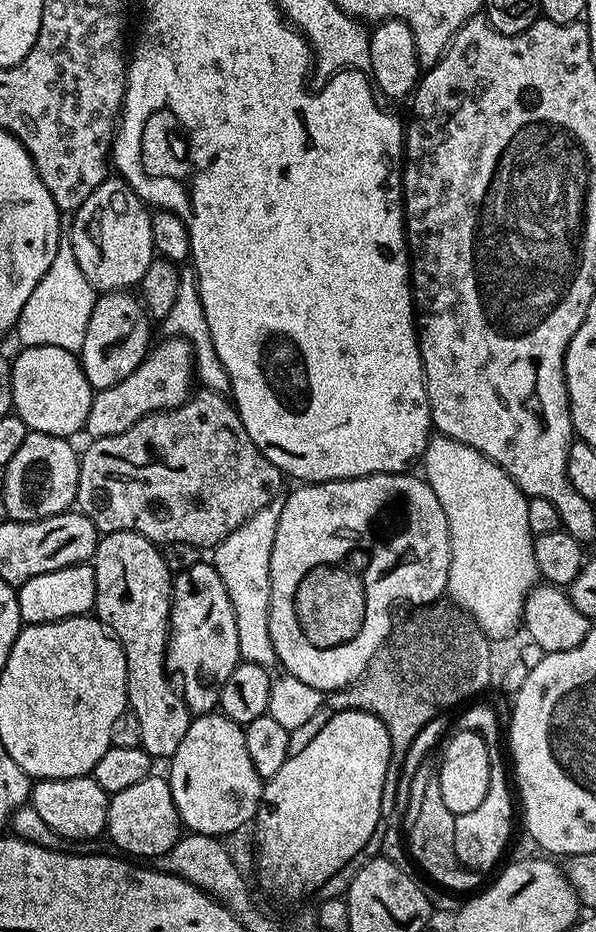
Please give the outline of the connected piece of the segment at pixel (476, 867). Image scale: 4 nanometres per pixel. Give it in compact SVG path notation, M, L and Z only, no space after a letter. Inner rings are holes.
M490 747L490 790L486 790L486 798L482 798L482 803L475 810L470 810L470 814L457 816L454 822L454 854L456 860L461 868L472 874L488 872L492 867L495 869L505 859L505 857L503 858L504 851L507 850L508 839L512 836L514 792L510 787L509 777L508 780L504 777L504 764L506 768L505 757L504 760L500 757L499 748Z

